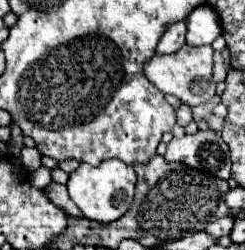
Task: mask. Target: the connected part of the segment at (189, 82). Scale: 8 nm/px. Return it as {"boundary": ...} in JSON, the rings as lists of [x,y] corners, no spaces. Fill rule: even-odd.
{"boundary":[[[184,45],[170,55],[154,55],[144,63],[146,77],[162,91],[172,93],[186,105],[204,105],[214,97],[216,85],[212,81],[212,47],[190,47]]]}

